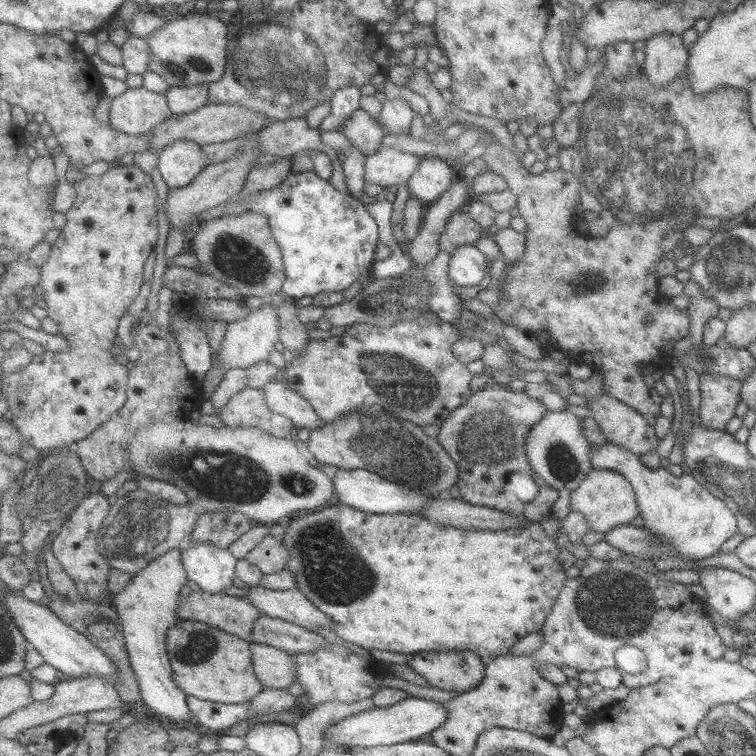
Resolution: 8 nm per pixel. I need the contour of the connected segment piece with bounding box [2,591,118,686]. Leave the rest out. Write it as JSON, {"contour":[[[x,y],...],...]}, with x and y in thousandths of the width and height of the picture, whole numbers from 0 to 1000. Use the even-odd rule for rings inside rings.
{"contour":[[[30,786],[4,787],[4,798],[21,820],[30,840],[36,841],[40,854],[45,854],[58,869],[62,878],[79,886],[94,897],[107,897],[120,893],[131,893],[152,907],[156,901],[156,881],[115,841],[99,833],[97,828],[82,821],[75,811],[66,803],[60,803],[52,795],[38,794]]]}

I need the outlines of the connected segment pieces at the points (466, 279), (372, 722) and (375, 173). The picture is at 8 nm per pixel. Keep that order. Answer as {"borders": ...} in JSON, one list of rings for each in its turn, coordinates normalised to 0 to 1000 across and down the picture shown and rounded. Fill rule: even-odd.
{"borders":[[[[610,324],[597,337],[594,365],[608,378],[631,378],[644,362],[644,339],[628,324]]],[[[541,921],[536,926],[513,935],[496,935],[478,944],[447,954],[431,966],[431,984],[443,983],[451,987],[497,988],[526,985],[528,983],[552,980],[565,971],[571,971],[590,958],[595,942],[589,930]]],[[[512,189],[499,204],[485,208],[483,238],[509,247],[538,242],[565,208],[530,201]]]]}

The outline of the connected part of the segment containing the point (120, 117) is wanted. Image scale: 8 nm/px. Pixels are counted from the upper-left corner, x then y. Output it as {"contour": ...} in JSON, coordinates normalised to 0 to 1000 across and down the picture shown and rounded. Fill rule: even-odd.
{"contour":[[[194,116],[168,118],[149,130],[144,163],[173,180],[187,180],[230,152],[220,123],[205,123]]]}

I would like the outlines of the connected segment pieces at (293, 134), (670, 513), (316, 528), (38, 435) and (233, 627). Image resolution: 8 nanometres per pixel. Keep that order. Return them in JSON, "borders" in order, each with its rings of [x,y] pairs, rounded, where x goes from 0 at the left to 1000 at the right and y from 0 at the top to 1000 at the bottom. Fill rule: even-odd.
{"borders":[[[[377,156],[353,167],[353,169],[340,173],[332,179],[344,190],[345,204],[365,208],[388,208],[403,198],[423,196],[433,201],[440,212],[440,233],[433,238],[443,251],[460,254],[458,249],[458,233],[454,228],[454,218],[450,218],[448,206],[440,196],[425,188],[423,165],[417,171],[409,169],[403,156]]],[[[800,586],[795,587],[795,590],[782,587],[779,604],[783,620],[798,619],[800,622],[810,622],[827,631],[827,635],[836,644],[840,667],[845,673],[844,681],[852,688],[851,698],[872,710],[873,716],[884,722],[889,733],[896,733],[902,738],[911,738],[914,741],[938,738],[938,735],[943,735],[943,733],[950,730],[956,717],[978,704],[971,680],[951,659],[946,659],[938,648],[926,643],[913,626],[902,626],[899,631],[893,631],[885,626],[884,620],[876,620],[874,618],[868,620],[858,619],[849,612],[847,603],[811,586]]],[[[443,663],[438,671],[422,675],[414,675],[411,677],[399,679],[397,684],[390,685],[390,688],[384,690],[384,694],[377,701],[377,705],[373,709],[373,713],[377,714],[377,721],[380,728],[384,728],[384,742],[380,745],[378,751],[386,757],[386,761],[390,763],[393,778],[403,784],[403,788],[409,790],[409,794],[414,799],[419,800],[419,804],[423,804],[435,817],[439,817],[442,823],[440,835],[451,844],[454,848],[460,848],[462,851],[474,853],[475,856],[481,856],[485,861],[493,860],[513,860],[515,862],[529,862],[536,864],[541,869],[549,864],[556,864],[560,861],[590,861],[590,860],[626,860],[631,865],[639,868],[639,870],[653,872],[677,862],[679,856],[687,847],[694,844],[701,837],[713,836],[717,833],[718,827],[722,823],[722,817],[728,812],[728,807],[733,802],[733,796],[738,791],[738,786],[745,778],[745,770],[747,770],[747,757],[745,757],[745,749],[737,743],[737,722],[718,706],[718,696],[716,689],[701,689],[701,693],[697,696],[677,696],[671,701],[615,701],[603,696],[591,696],[577,692],[575,689],[567,688],[566,685],[557,684],[554,681],[542,681],[542,680],[491,680],[483,677],[481,675],[475,675],[459,669],[459,667],[451,667],[447,663]]],[[[157,218],[143,224],[136,231],[114,231],[104,239],[95,241],[102,250],[102,265],[98,272],[86,284],[89,286],[89,295],[79,304],[79,311],[67,324],[67,335],[65,343],[56,353],[56,372],[52,378],[58,384],[58,394],[62,399],[62,415],[77,431],[78,438],[90,450],[91,463],[83,463],[83,467],[57,468],[56,472],[46,472],[45,478],[28,487],[20,495],[4,493],[1,497],[4,503],[4,525],[12,533],[13,544],[17,549],[17,558],[22,563],[26,574],[33,579],[33,583],[42,591],[50,594],[54,599],[61,601],[66,597],[83,595],[89,591],[98,591],[104,583],[110,583],[120,574],[124,574],[134,563],[157,546],[168,534],[168,508],[171,508],[171,489],[172,483],[163,484],[155,479],[155,471],[147,466],[149,460],[149,450],[155,447],[155,434],[157,434],[157,423],[171,413],[171,407],[176,405],[179,394],[187,389],[187,378],[192,376],[192,349],[197,336],[205,331],[205,323],[210,320],[210,275],[208,275],[208,249],[202,243],[202,235],[181,221],[181,218]]],[[[269,780],[253,783],[249,790],[242,790],[235,802],[235,815],[239,819],[272,823],[292,833],[299,833],[300,837],[325,845],[331,852],[337,851],[335,848],[337,821],[348,813],[351,813],[349,810],[343,807],[331,792]]]]}

